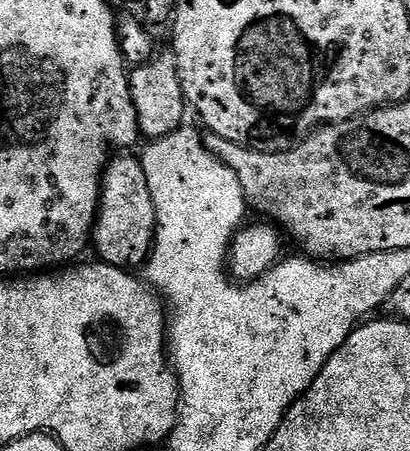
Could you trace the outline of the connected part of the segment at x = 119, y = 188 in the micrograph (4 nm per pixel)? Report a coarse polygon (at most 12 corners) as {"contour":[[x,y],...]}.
{"contour":[[139,156],[109,160],[91,244],[136,271],[156,242]]}

